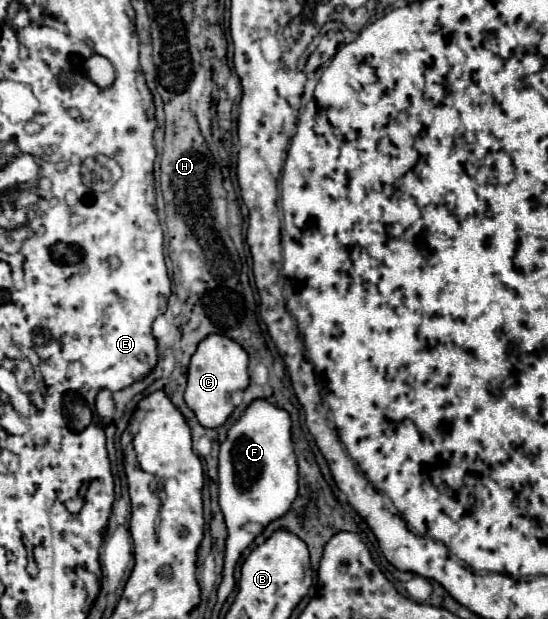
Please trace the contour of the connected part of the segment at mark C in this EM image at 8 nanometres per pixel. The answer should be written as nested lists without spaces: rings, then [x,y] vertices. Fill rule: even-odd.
[[[211,333],[197,345],[197,351],[193,353],[189,371],[187,371],[185,403],[193,409],[197,421],[203,427],[209,427],[209,429],[219,427],[233,413],[231,393],[237,389],[245,389],[249,385],[247,363],[249,363],[247,351],[237,341],[233,341],[225,335]]]

